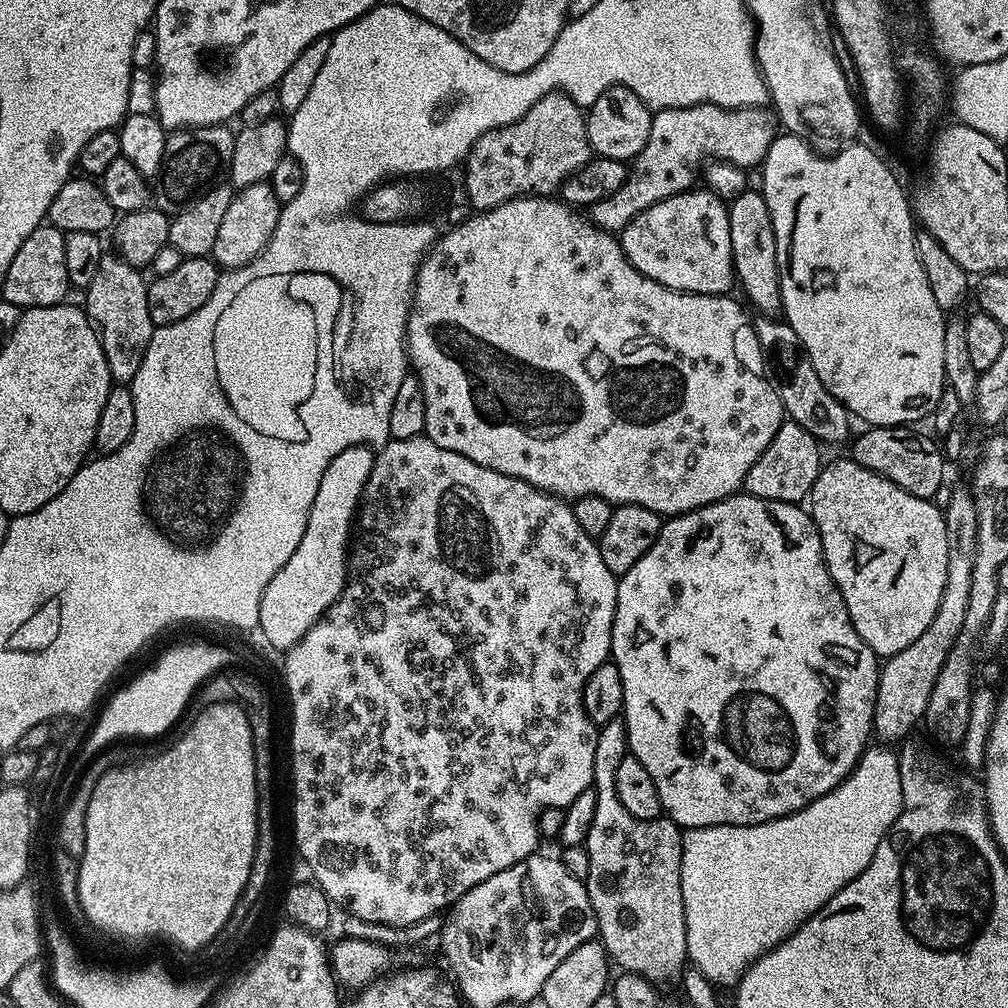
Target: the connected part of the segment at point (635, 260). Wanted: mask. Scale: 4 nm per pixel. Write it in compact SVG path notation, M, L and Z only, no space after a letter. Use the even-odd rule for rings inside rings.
M707 187L679 192L642 210L642 214L619 233L618 239L626 259L646 278L662 286L676 292L701 292L707 296L722 296L733 291L728 204Z

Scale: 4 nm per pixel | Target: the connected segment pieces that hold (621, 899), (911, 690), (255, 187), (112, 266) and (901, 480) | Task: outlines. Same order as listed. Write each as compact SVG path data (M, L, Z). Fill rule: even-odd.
M617 718L599 725L596 733L596 745L594 746L594 778L592 787L596 790L596 801L594 802L594 818L588 827L588 839L586 847L588 857L590 858L590 870L588 871L588 893L590 894L590 906L594 906L596 915L596 931L598 939L604 946L608 959L613 965L617 964L617 969L634 974L642 974L642 978L652 981L657 986L664 986L667 980L681 979L682 973L688 960L688 943L686 942L686 914L684 913L684 903L682 902L682 882L680 881L680 871L682 870L682 842L684 837L680 825L667 818L657 818L654 820L643 820L634 818L622 802L618 802L618 790L614 790L614 773L618 771L618 762L622 762L624 756L629 755L628 750L628 727L624 724L623 719Z
M960 488L942 508L946 522L946 546L948 565L946 566L946 586L934 614L934 622L906 650L887 657L880 670L880 681L876 687L876 715L874 732L884 740L900 742L909 735L915 724L924 719L924 711L930 700L934 682L942 666L948 661L949 654L957 647L966 622L966 606L970 606L970 574L974 572L974 554L978 538L978 518L976 502L971 491Z
M271 183L251 184L239 189L238 194L232 197L226 215L222 217L222 227L218 230L218 238L214 238L211 259L224 270L245 268L270 242L278 227L281 207L280 199L274 194Z
M105 254L98 262L98 270L86 289L86 311L98 325L106 366L113 381L120 386L131 385L138 374L154 331L148 309L148 284L140 274L139 267L128 264L119 255Z
M868 426L860 437L857 435L851 441L850 458L858 462L858 466L866 466L874 474L902 486L910 494L923 500L932 500L935 492L944 484L944 466L946 459L941 451L941 445L928 436L923 436L912 426L893 426L882 428ZM856 440L856 441L855 441Z

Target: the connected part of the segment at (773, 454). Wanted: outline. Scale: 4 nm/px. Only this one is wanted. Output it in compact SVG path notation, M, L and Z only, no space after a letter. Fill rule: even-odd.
M791 422L780 425L778 434L766 446L764 453L750 466L742 488L747 495L756 496L761 502L786 502L800 504L812 494L812 487L822 467L820 460L821 441L814 439L802 426Z

